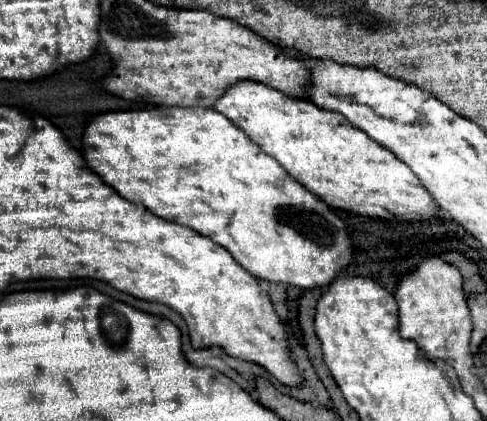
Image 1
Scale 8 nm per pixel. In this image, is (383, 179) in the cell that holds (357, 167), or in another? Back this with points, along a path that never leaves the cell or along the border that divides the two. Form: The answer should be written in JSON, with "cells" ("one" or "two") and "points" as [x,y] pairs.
{"cells":"one","points":[[372,174]]}

